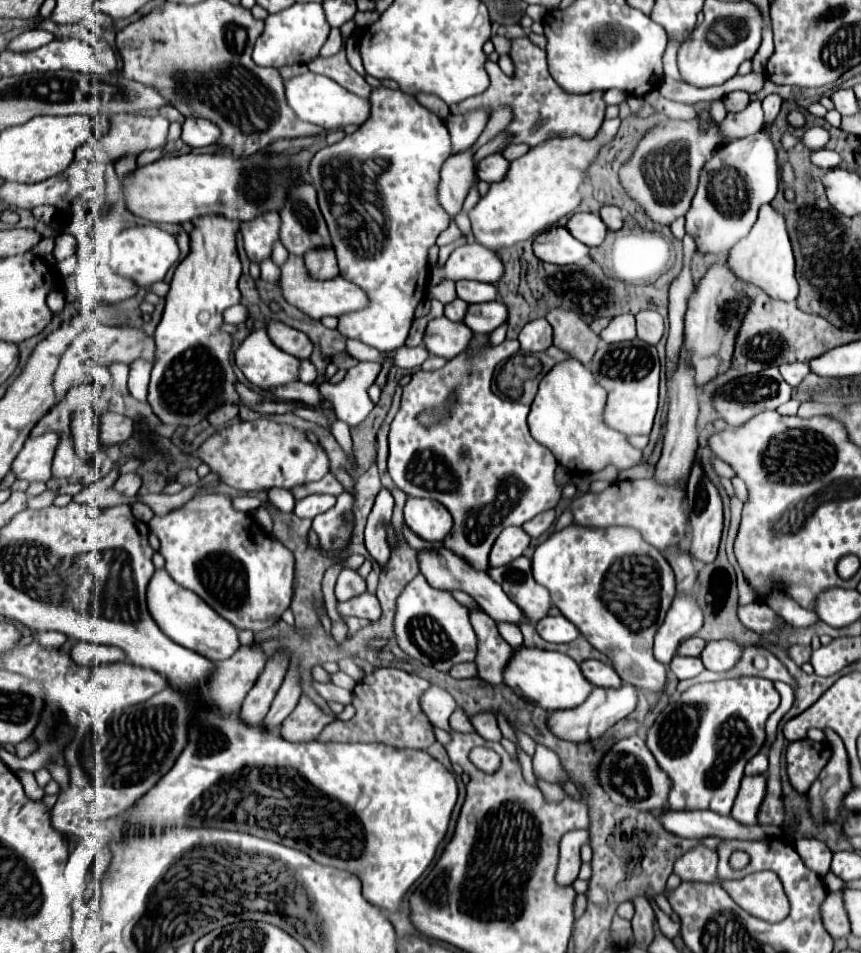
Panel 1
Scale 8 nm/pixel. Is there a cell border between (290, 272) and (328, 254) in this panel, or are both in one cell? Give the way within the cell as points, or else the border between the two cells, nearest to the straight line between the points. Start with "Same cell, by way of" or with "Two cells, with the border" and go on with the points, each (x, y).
Two cells, with the border (304, 257), (304, 264), (311, 279), (328, 281), (338, 277), (340, 274)

